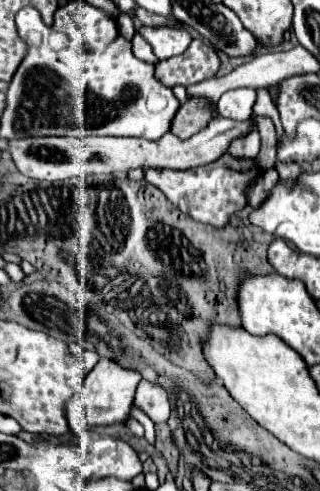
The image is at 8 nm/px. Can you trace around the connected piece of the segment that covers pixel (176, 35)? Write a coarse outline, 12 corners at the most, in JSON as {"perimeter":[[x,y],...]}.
{"perimeter":[[141,27],[159,59],[181,55],[191,43],[185,27]]}

